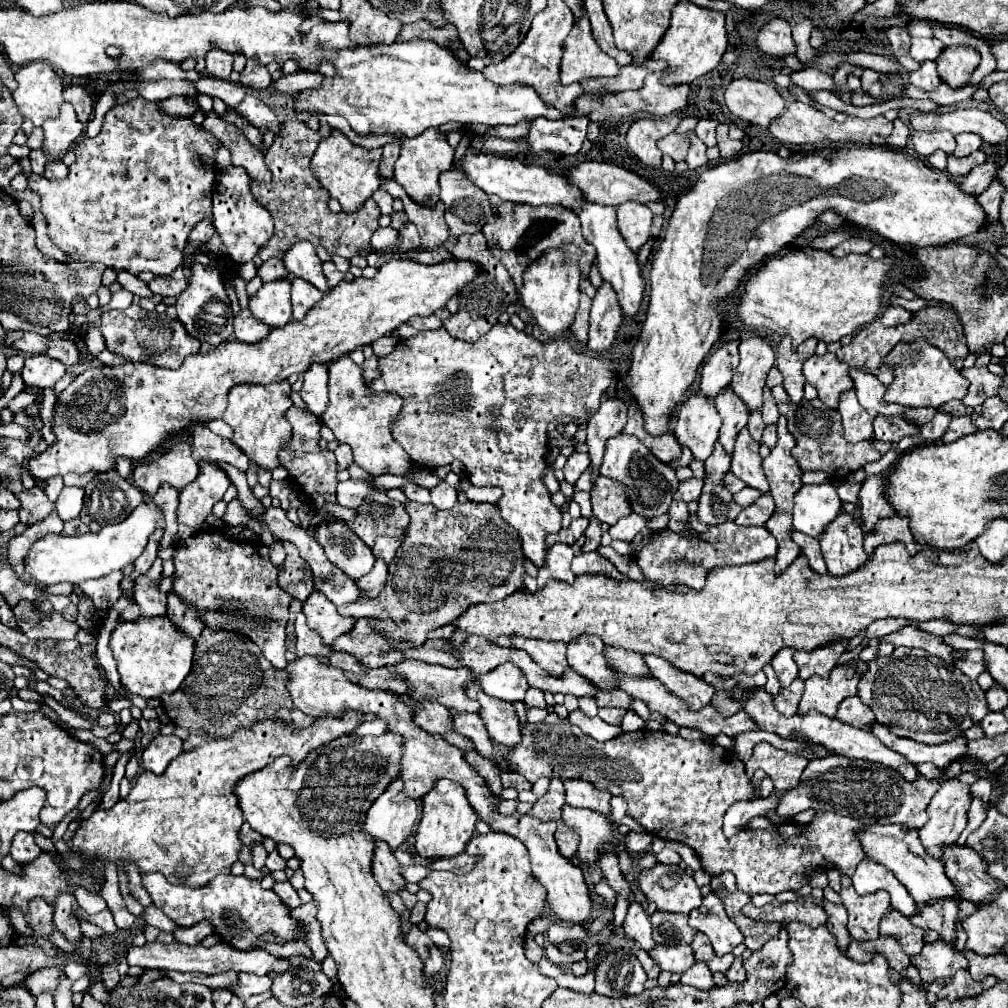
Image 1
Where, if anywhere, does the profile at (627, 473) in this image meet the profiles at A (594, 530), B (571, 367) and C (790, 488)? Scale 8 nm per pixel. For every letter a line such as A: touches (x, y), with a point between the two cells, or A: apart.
A: apart
B: apart
C: apart

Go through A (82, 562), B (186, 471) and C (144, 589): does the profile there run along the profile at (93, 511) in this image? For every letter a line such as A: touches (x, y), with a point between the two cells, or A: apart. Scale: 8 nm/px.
A: touches (113, 521)
B: touches (137, 488)
C: apart

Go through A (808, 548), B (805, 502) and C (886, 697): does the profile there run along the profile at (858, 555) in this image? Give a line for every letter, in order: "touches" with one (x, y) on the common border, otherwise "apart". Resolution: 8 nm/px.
A: touches (822, 556)
B: touches (829, 524)
C: apart

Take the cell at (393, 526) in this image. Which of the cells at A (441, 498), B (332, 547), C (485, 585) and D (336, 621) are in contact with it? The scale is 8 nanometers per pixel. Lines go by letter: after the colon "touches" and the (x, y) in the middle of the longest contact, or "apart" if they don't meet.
A: apart
B: touches (359, 538)
C: touches (408, 518)
D: apart

